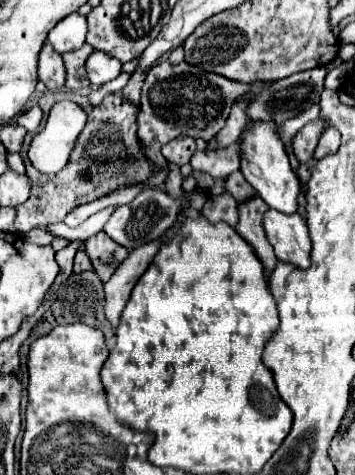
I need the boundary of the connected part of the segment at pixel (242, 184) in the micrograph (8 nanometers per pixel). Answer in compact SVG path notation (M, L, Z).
M226 179L226 191L228 191L238 203L246 201L248 197L252 197L252 195L256 193L246 179Z

